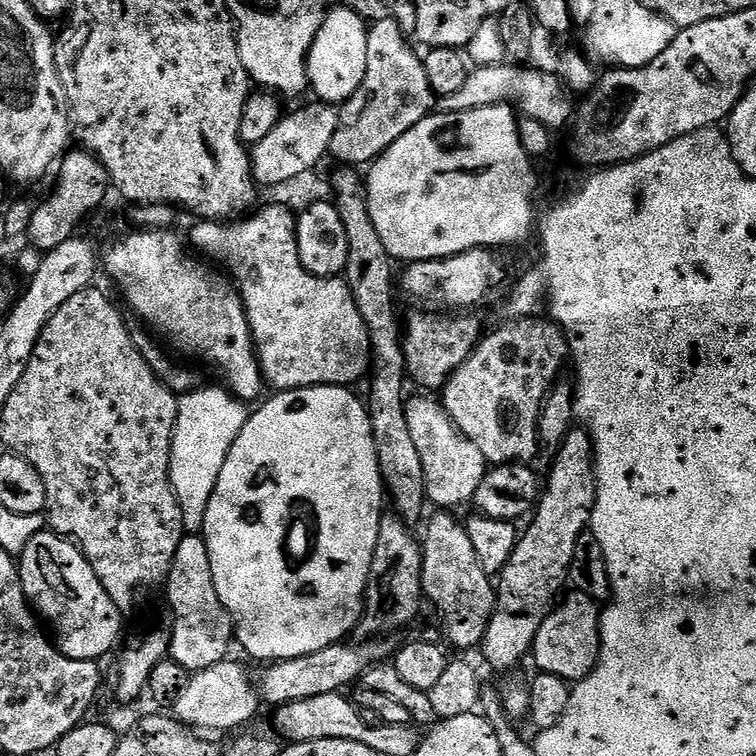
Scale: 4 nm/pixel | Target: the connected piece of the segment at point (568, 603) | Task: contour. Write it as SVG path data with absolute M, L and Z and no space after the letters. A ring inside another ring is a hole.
M575 590L565 591L542 622L542 630L538 630L532 644L530 656L536 659L535 667L546 674L558 674L558 678L569 682L590 676L600 661L601 619L602 608L597 601Z

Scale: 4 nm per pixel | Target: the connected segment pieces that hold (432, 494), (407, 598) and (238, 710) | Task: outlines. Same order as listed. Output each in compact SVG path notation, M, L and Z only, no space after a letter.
M420 394L424 396L412 396L409 395L406 400L406 423L410 426L410 435L414 437L414 447L418 449L418 455L422 458L422 474L424 475L424 481L426 482L426 494L428 495L427 503L429 505L437 504L435 507L440 510L456 510L459 504L468 504L475 498L475 491L478 490L478 486L482 485L483 478L487 475L490 465L487 458L482 454L482 450L478 450L478 446L474 446L474 442L470 442L470 438L466 438L456 428L456 423L450 418L450 414L444 408L443 403L439 399L431 400L431 395Z
M385 514L378 526L378 542L364 591L364 615L360 617L359 631L364 634L388 634L391 628L404 628L420 610L422 604L421 541L409 525L395 514Z
M223 660L206 670L189 675L186 690L178 694L174 705L174 715L180 723L193 730L209 728L212 732L232 733L251 725L248 723L255 718L256 711L262 708L262 701L253 677L251 680L247 670L235 664L234 660Z

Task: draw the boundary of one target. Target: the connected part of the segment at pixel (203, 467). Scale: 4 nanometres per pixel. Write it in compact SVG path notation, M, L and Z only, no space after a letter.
M198 386L192 392L183 393L178 400L178 418L168 473L178 506L182 506L182 522L188 534L203 533L210 494L214 494L214 486L218 486L218 474L222 474L222 466L226 466L230 446L234 446L238 434L242 434L242 426L246 426L250 415L245 401L233 396L227 387L219 387Z

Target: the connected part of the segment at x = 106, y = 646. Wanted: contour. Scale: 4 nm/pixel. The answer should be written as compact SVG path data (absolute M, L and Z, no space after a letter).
M51 530L34 534L18 556L18 567L29 605L52 623L51 631L54 636L56 631L55 639L64 655L75 660L99 661L100 656L121 643L122 613L114 606L110 594L106 594L102 582L98 582L98 574L94 574L88 559L71 540Z

